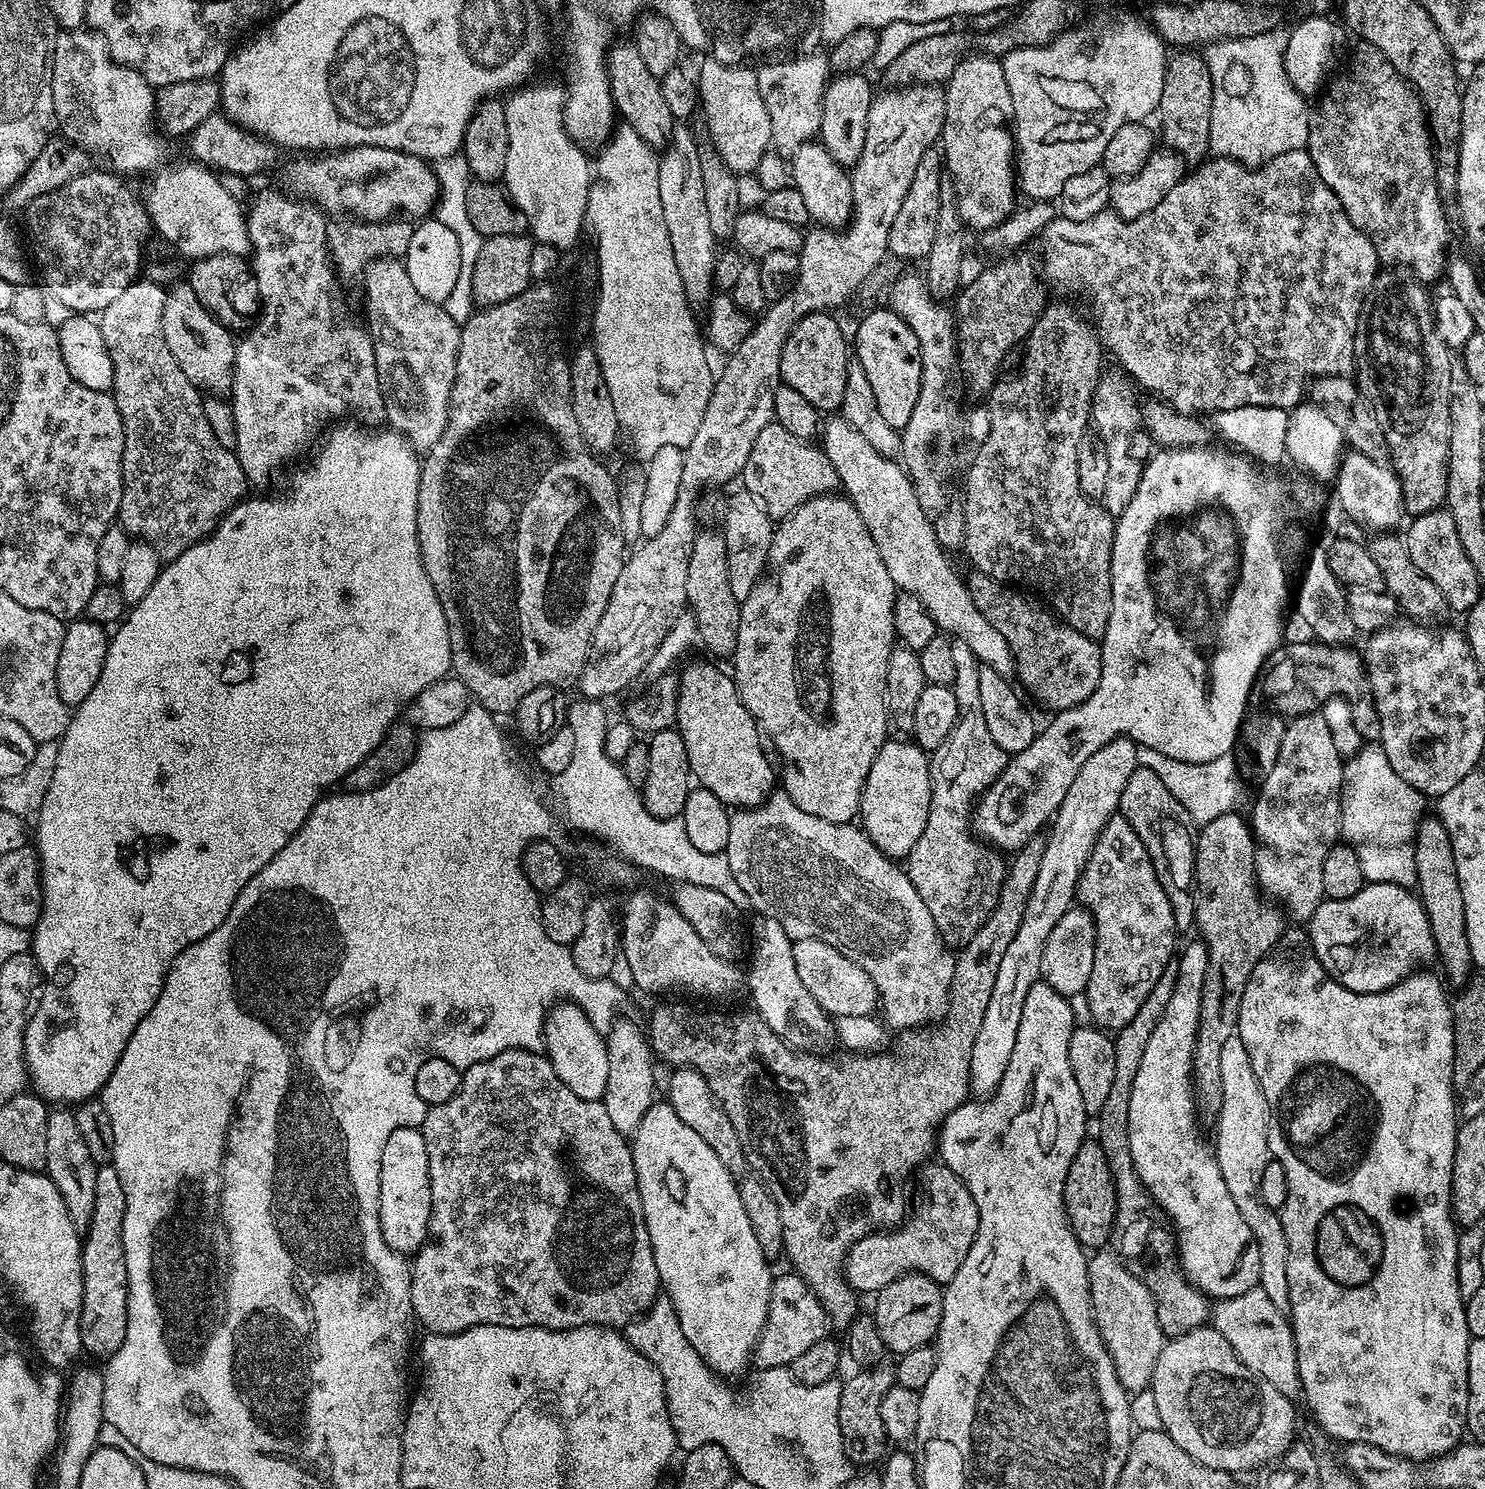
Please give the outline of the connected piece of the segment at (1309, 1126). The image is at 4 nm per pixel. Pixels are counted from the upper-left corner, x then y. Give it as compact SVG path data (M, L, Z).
M1292 926L1281 935L1280 940L1265 952L1263 958L1254 966L1250 978L1246 982L1246 990L1242 994L1242 1006L1238 1014L1238 1022L1234 1026L1235 1031L1242 1038L1242 1046L1246 1046L1246 1054L1250 1054L1250 1062L1254 1066L1254 1074L1262 1086L1262 1094L1266 1094L1266 1102L1270 1106L1270 1126L1268 1127L1268 1151L1280 1163L1284 1171L1284 1180L1288 1183L1288 1193L1284 1196L1284 1208L1279 1209L1280 1221L1286 1230L1286 1242L1290 1250L1290 1258L1287 1262L1287 1277L1290 1278L1290 1323L1294 1342L1296 1343L1296 1357L1298 1358L1298 1374L1300 1375L1300 1387L1302 1400L1308 1403L1312 1410L1312 1416L1320 1423L1322 1431L1333 1436L1339 1442L1362 1442L1373 1444L1390 1454L1407 1456L1409 1458L1435 1458L1446 1454L1457 1444L1461 1443L1465 1435L1468 1420L1468 1378L1466 1375L1466 1329L1464 1326L1464 1301L1465 1296L1460 1293L1458 1286L1458 1225L1452 1215L1452 1167L1454 1166L1454 1150L1456 1149L1456 1129L1458 1127L1458 1096L1454 1091L1452 1081L1452 1063L1454 1062L1454 1026L1452 1025L1452 1005L1450 996L1444 993L1445 985L1439 975L1431 976L1428 970L1417 970L1404 980L1399 980L1394 986L1390 986L1381 992L1355 992L1346 990L1336 981L1330 973L1318 962L1318 958L1312 949L1312 943L1308 941L1308 933L1303 927Z

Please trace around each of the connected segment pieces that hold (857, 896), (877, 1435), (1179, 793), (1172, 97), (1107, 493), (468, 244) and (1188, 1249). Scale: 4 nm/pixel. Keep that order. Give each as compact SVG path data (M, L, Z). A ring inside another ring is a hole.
M782 790L773 791L757 808L733 811L731 818L726 849L730 870L734 878L738 878L738 886L746 890L749 905L753 909L756 907L755 911L759 915L782 922L786 934L793 940L816 938L834 946L852 962L864 965L875 984L880 1014L883 1014L881 1017L887 1027L892 1026L895 1030L917 1029L931 1025L931 1020L941 1015L950 1000L948 991L954 978L956 956L934 926L929 908L910 882L905 869L901 865L899 868L896 865L899 863L893 857L884 856L882 850L878 850L866 835L863 827L855 823L835 824L826 822L826 818L814 818L814 814L798 810L798 806L794 806L792 799ZM860 876L864 876L868 884L902 880L898 890L898 904L880 898L876 890L866 892L864 886L860 886ZM866 900L874 904L878 902L878 910L876 906L868 908Z
M891 1363L876 1364L873 1368L861 1367L861 1372L856 1372L847 1381L846 1379L840 1385L840 1401L838 1402L838 1426L842 1430L842 1442L848 1455L848 1461L853 1466L868 1464L864 1466L876 1466L885 1459L886 1453L890 1448L890 1441L887 1436L886 1427L882 1424L881 1405L882 1398L886 1397L886 1392L897 1383L896 1369Z
M1137 747L1136 763L1141 768L1154 770L1154 774L1162 778L1166 790L1170 790L1170 794L1174 794L1174 798L1178 798L1178 802L1182 802L1182 806L1188 811L1189 821L1193 825L1203 826L1214 822L1214 818L1222 814L1237 811L1244 800L1246 784L1236 771L1235 755L1214 758L1205 764L1187 764L1166 758L1166 754L1158 754L1158 750Z
M1180 50L1175 54L1169 55L1168 65L1166 66L1166 74L1162 82L1162 98L1160 99L1160 107L1158 109L1158 117L1160 116L1160 132L1158 128L1158 136L1164 139L1163 147L1169 152L1177 152L1185 162L1200 162L1209 155L1210 149L1208 143L1210 142L1210 114L1212 113L1212 83L1210 82L1210 72L1208 70L1208 61L1203 55L1195 56L1195 51Z
M1108 374L1101 375L1100 385L1096 387L1092 399L1090 424L1095 435L1104 443L1104 449L1112 457L1110 480L1106 482L1102 503L1104 509L1115 518L1122 514L1122 510L1126 510L1126 502L1130 502L1130 498L1134 496L1142 471L1141 461L1136 461L1132 456L1124 456L1124 451L1128 448L1128 439L1135 434L1136 427L1141 427L1142 410L1138 404L1136 406L1129 388L1120 379Z
M462 154L449 156L439 161L434 171L440 186L436 207L437 219L446 223L450 230L456 234L457 251L462 254L462 267L457 271L454 289L451 290L449 297L442 302L442 307L447 310L450 318L453 318L456 324L462 326L476 311L476 303L473 298L473 267L478 260L479 251L484 245L485 237L480 231L473 229L473 224L466 211L466 190L472 178L468 160Z
M1195 939L1179 949L1175 961L1178 978L1174 982L1174 994L1170 994L1170 1002L1166 1002L1166 1010L1162 1010L1162 1018L1158 1018L1158 1026L1154 1026L1154 1034L1150 1034L1150 1042L1146 1042L1138 1074L1134 1074L1134 1086L1130 1090L1128 1137L1138 1176L1153 1200L1160 1205L1161 1213L1167 1219L1168 1216L1172 1219L1170 1224L1178 1241L1180 1267L1188 1283L1199 1288L1205 1296L1222 1301L1238 1298L1238 1294L1246 1294L1246 1290L1259 1285L1260 1251L1254 1234L1250 1234L1250 1226L1246 1226L1238 1206L1234 1206L1234 1198L1230 1198L1230 1190L1222 1180L1215 1151L1209 1145L1208 1148L1204 1145L1196 1129L1198 1109L1192 1086L1192 1059L1204 1010L1204 978L1209 961L1209 945L1203 939Z

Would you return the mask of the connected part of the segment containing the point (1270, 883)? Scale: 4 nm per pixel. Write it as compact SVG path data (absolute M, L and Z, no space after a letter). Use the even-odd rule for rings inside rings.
M1319 711L1306 712L1293 715L1287 721L1278 750L1278 762L1259 785L1260 793L1250 815L1250 827L1256 841L1256 883L1265 897L1279 902L1282 908L1284 903L1283 911L1288 911L1296 922L1307 922L1320 901L1325 899L1322 865L1326 863L1326 854L1330 854L1342 835L1340 794L1344 791L1344 766L1338 746L1334 746L1334 738L1330 738L1326 718Z

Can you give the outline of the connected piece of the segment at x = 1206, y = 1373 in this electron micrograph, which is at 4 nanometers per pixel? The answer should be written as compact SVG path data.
M1205 1326L1195 1328L1181 1336L1171 1337L1165 1343L1162 1354L1154 1366L1150 1385L1152 1404L1156 1407L1159 1427L1168 1433L1190 1458L1210 1466L1214 1470L1248 1472L1259 1470L1265 1464L1276 1460L1294 1442L1296 1432L1296 1408L1289 1397L1283 1396L1270 1382L1247 1371L1238 1354L1222 1338L1218 1329Z

